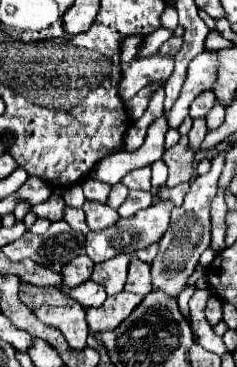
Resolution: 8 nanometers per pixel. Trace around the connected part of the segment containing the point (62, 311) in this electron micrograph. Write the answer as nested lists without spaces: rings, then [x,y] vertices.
[[[22,284],[20,300],[28,304],[42,322],[58,328],[74,350],[86,348],[86,312],[66,292],[62,292],[60,288],[36,288],[30,284]]]

